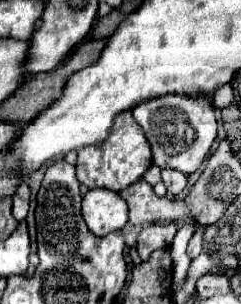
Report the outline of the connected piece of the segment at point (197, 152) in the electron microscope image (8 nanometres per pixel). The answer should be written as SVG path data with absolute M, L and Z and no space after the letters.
M163 95L135 105L133 117L147 135L147 141L153 149L153 163L157 167L177 169L185 175L197 171L217 139L217 121L213 109L211 99L185 95Z

